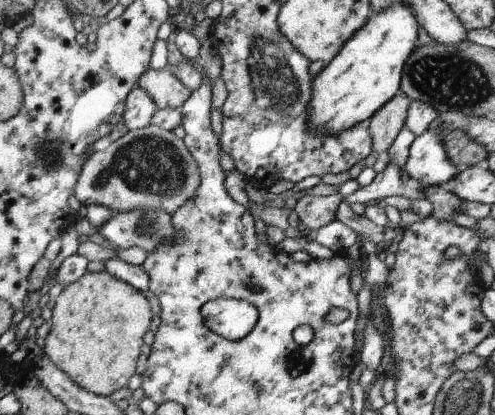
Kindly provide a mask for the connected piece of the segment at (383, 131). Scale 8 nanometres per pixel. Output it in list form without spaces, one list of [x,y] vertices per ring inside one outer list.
[[[395,95],[386,105],[369,119],[372,151],[385,157],[400,130],[405,127],[407,111],[411,99],[405,95]]]

